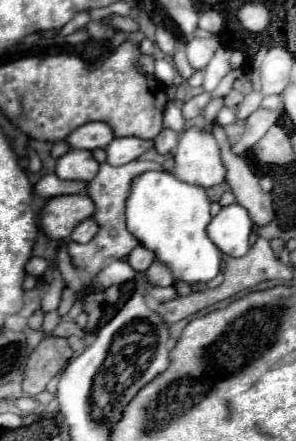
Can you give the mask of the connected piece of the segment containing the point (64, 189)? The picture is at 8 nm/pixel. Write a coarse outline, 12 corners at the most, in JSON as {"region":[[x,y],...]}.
{"region":[[54,173],[34,185],[38,197],[84,193],[86,183],[62,181]]}

